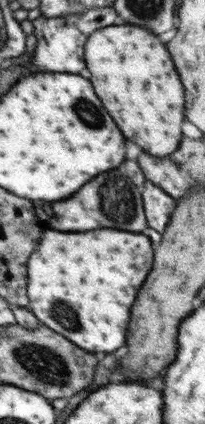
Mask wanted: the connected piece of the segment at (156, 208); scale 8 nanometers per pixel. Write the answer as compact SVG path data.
M144 180L142 189L142 203L146 203L146 219L150 219L150 229L162 233L170 213L174 211L176 200L162 191L161 187Z

